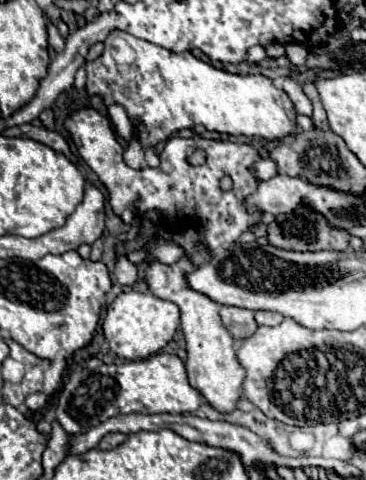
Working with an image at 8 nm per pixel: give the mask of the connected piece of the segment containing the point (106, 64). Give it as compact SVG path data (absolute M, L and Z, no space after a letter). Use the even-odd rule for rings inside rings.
M112 31L104 45L104 53L84 67L88 75L86 91L88 95L100 93L106 105L120 103L130 119L140 117L144 121L144 131L140 133L144 147L154 147L180 129L192 129L192 123L204 125L208 131L236 137L262 137L268 141L284 139L288 135L294 137L300 131L296 123L296 107L286 91L276 89L274 83L260 73L232 75L196 59L190 51L174 53L124 31ZM114 37L122 37L130 45L134 53L130 63L118 63L114 59Z

